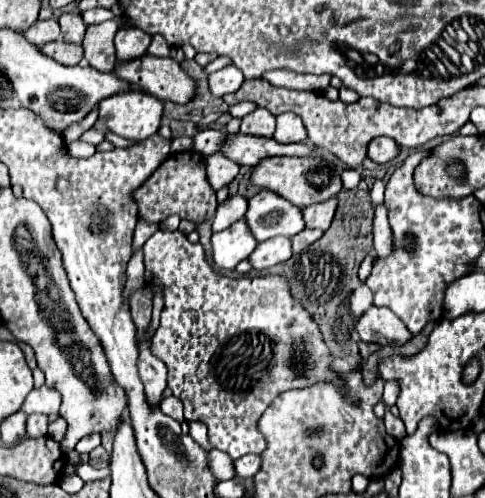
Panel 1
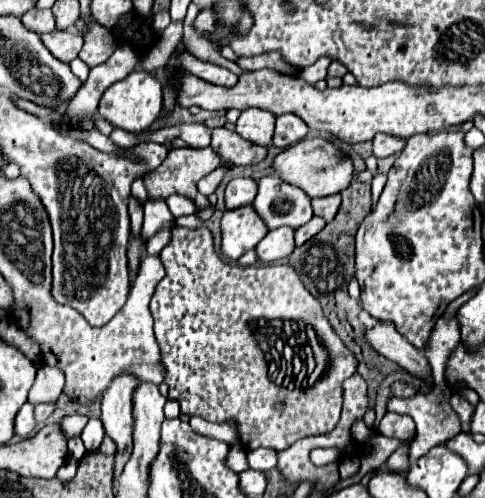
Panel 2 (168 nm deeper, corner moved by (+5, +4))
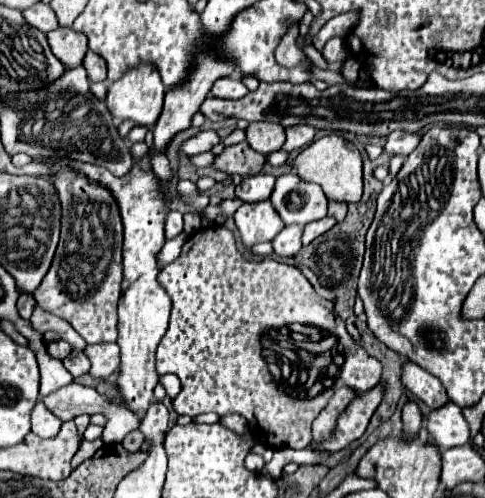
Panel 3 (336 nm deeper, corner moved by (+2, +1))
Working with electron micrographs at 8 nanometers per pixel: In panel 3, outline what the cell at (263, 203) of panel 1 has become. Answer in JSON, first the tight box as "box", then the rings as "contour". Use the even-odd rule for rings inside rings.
{"box":[269,173,327,225],"contour":[[[293,173],[281,175],[275,181],[269,197],[285,225],[307,225],[327,215],[327,197],[315,183],[305,183]]]}

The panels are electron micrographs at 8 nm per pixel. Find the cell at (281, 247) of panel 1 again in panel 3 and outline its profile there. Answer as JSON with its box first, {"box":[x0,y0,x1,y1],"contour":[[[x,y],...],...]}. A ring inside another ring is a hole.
{"box":[271,225,303,257],"contour":[[[301,225],[285,227],[271,241],[273,243],[273,253],[277,253],[279,257],[293,257],[293,255],[297,255],[297,251],[301,249],[301,233],[303,233]]]}

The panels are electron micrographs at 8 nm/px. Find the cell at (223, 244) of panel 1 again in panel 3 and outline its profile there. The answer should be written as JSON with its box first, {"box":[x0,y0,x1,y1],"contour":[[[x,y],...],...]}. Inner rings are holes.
{"box":[235,201,285,247],"contour":[[[271,201],[261,203],[243,203],[235,215],[235,225],[239,229],[241,241],[245,247],[253,247],[263,241],[271,241],[285,225],[277,217]]]}

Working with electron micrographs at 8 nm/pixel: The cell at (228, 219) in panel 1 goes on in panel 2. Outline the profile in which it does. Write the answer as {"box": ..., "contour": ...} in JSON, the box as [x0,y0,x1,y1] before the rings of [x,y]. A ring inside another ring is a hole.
{"box":[226,178,258,208],"contour":[[[234,178],[226,186],[226,208],[240,208],[246,204],[252,204],[256,198],[258,184],[254,178]]]}

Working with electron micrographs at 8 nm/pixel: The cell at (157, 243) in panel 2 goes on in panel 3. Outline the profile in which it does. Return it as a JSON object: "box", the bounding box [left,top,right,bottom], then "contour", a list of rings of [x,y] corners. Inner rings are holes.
{"box":[165,211,183,239],"contour":[[[169,211],[165,219],[165,237],[173,239],[183,231],[183,213],[179,211]]]}

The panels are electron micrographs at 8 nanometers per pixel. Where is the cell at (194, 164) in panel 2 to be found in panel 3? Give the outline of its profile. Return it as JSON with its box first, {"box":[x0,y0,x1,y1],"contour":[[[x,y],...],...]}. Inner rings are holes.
{"box":[213,141,265,177],"contour":[[[247,141],[243,143],[237,143],[237,145],[231,145],[231,147],[225,147],[221,155],[217,155],[213,159],[213,169],[217,171],[223,171],[227,175],[241,175],[241,177],[247,177],[247,175],[257,175],[265,165],[265,155],[253,151],[249,147]]]}

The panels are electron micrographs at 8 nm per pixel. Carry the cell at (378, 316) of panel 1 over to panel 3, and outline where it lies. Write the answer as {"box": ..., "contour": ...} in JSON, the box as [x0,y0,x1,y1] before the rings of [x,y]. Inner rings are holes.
{"box":[401,359,449,409],"contour":[[[403,359],[401,379],[403,379],[403,385],[431,409],[437,409],[449,401],[439,379],[433,377],[423,367],[417,367],[417,363],[409,359]]]}

